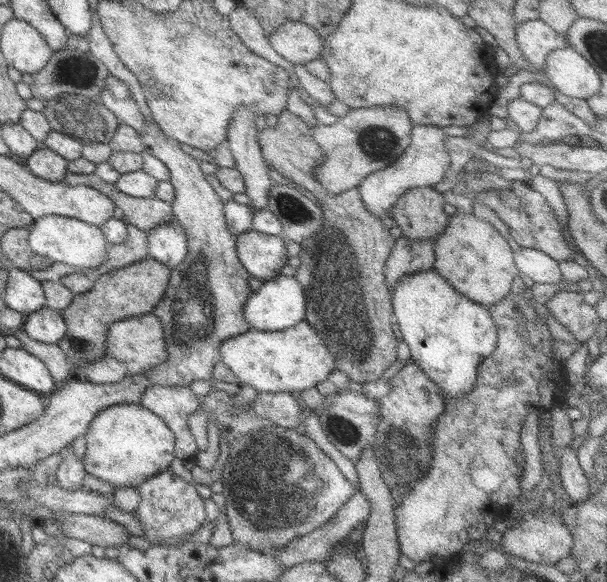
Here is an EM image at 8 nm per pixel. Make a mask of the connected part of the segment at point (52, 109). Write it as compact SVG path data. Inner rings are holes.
M62 93L55 99L44 103L42 112L46 121L50 123L50 129L63 135L72 137L84 144L108 144L116 133L119 122L116 117L98 100L92 100L75 94Z

